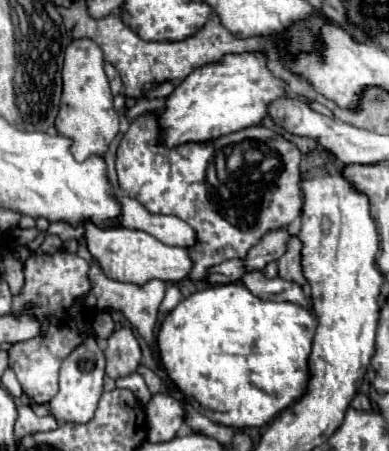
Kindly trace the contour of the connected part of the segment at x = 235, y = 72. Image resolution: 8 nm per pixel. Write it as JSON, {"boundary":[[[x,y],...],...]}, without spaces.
{"boundary":[[[226,55],[222,63],[198,67],[192,71],[166,99],[164,111],[158,115],[162,129],[160,141],[166,147],[184,143],[204,143],[222,135],[258,125],[266,117],[266,103],[284,95],[286,85],[266,71],[266,57],[254,55]]]}

